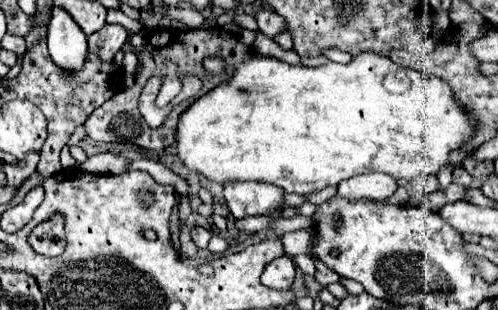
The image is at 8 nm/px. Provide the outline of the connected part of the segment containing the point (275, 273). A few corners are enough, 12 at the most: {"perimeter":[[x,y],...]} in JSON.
{"perimeter":[[289,256],[273,260],[261,274],[261,284],[289,290],[295,264]]}

